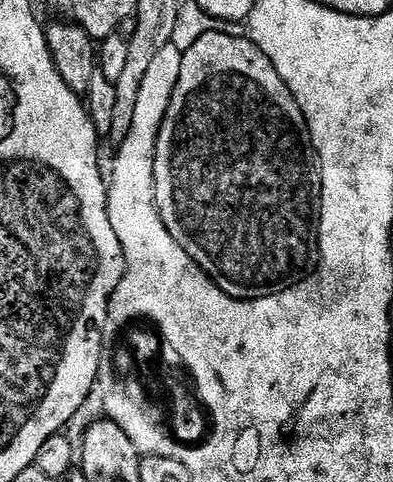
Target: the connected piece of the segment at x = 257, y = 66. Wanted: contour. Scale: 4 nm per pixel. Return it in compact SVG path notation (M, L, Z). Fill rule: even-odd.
M219 28L208 32L200 36L200 40L192 44L192 48L182 51L180 80L176 80L176 92L172 92L172 104L168 104L168 112L164 116L164 124L160 128L156 144L154 157L156 204L176 244L180 244L184 252L188 252L191 260L225 294L233 298L263 298L283 289L291 279L301 279L304 272L315 265L318 252L316 211L324 194L324 178L316 165L316 154L310 141L310 129L306 126L292 92L286 87L286 82L280 80L280 72L272 68L272 60L268 60L268 56L264 56L264 52L260 52L258 45L250 41L249 37L237 38L234 34L225 34L224 30Z

